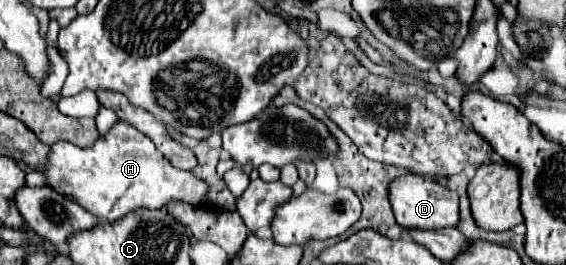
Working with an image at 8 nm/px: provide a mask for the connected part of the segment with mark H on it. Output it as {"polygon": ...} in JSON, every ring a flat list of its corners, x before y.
{"polygon":[[117,122,105,136,99,136,97,142,91,148,79,148,71,142,57,142,51,146,49,164,45,168,47,182,53,190,59,194,73,198,79,206,83,206,87,212,97,216,99,220,115,222,127,216,133,210,147,208,147,210,165,210,169,202,187,202,195,208,207,206,207,184,193,176,193,172,175,168,153,144,151,138,147,138,143,132,133,128,127,122]]}

